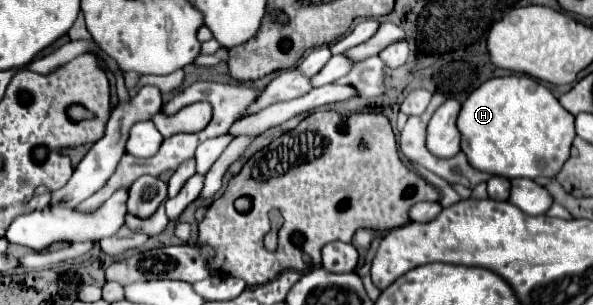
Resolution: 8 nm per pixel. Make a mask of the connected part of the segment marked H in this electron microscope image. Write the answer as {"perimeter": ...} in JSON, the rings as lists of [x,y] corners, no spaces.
{"perimeter":[[[502,76],[486,80],[482,86],[470,92],[470,96],[462,102],[456,126],[462,134],[462,152],[468,158],[468,164],[480,172],[504,178],[552,178],[560,172],[562,164],[570,156],[570,146],[576,136],[574,132],[574,116],[560,106],[560,102],[552,96],[552,92],[542,86],[538,80],[530,76]]]}

